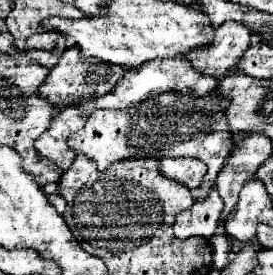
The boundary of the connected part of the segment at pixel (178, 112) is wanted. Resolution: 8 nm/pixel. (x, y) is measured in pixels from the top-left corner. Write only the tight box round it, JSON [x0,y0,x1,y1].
[69,90,233,200]

